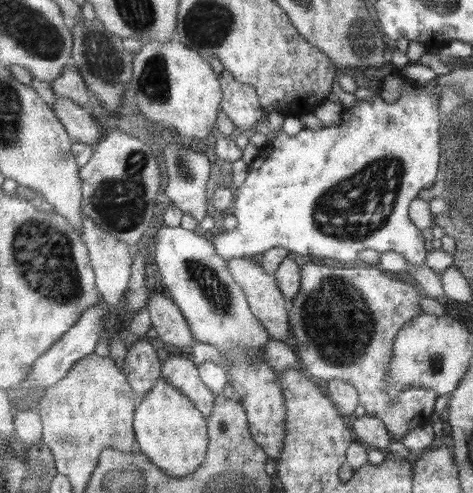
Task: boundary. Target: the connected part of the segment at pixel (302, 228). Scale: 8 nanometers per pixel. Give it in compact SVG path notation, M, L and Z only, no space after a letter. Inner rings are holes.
M434 83L420 86L411 91L404 91L398 101L387 103L382 100L379 94L370 98L358 100L352 107L349 107L342 114L341 121L334 126L322 127L313 131L312 129L301 129L296 136L288 136L280 130L272 142L268 142L260 148L258 156L249 165L249 171L244 183L237 188L237 193L232 208L232 214L236 216L238 225L230 231L222 229L212 233L212 245L216 247L216 253L224 257L226 262L230 258L248 258L255 254L263 254L274 247L282 247L289 250L290 254L314 254L320 258L334 258L342 262L352 262L356 260L356 254L361 250L376 250L376 252L388 252L390 250L398 252L406 258L412 265L426 264L426 249L424 248L425 239L421 230L410 220L409 206L412 200L418 197L422 189L432 188L438 176L439 153L440 153L440 90L444 87Z

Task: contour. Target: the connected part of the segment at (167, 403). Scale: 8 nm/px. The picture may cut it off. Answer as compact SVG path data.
M162 378L139 404L135 429L141 450L160 468L174 477L190 477L207 460L208 426L206 416L195 407L183 390Z

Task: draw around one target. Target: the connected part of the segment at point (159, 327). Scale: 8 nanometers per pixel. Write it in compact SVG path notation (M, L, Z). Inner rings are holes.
M154 293L149 302L154 328L159 338L168 345L176 348L193 346L196 341L193 338L191 323L188 322L183 310L176 304L171 296Z

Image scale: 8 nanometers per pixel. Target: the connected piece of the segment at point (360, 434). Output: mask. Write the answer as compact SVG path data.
M368 415L356 418L349 425L354 433L355 440L359 441L364 447L369 446L388 453L388 446L395 440L380 419Z

